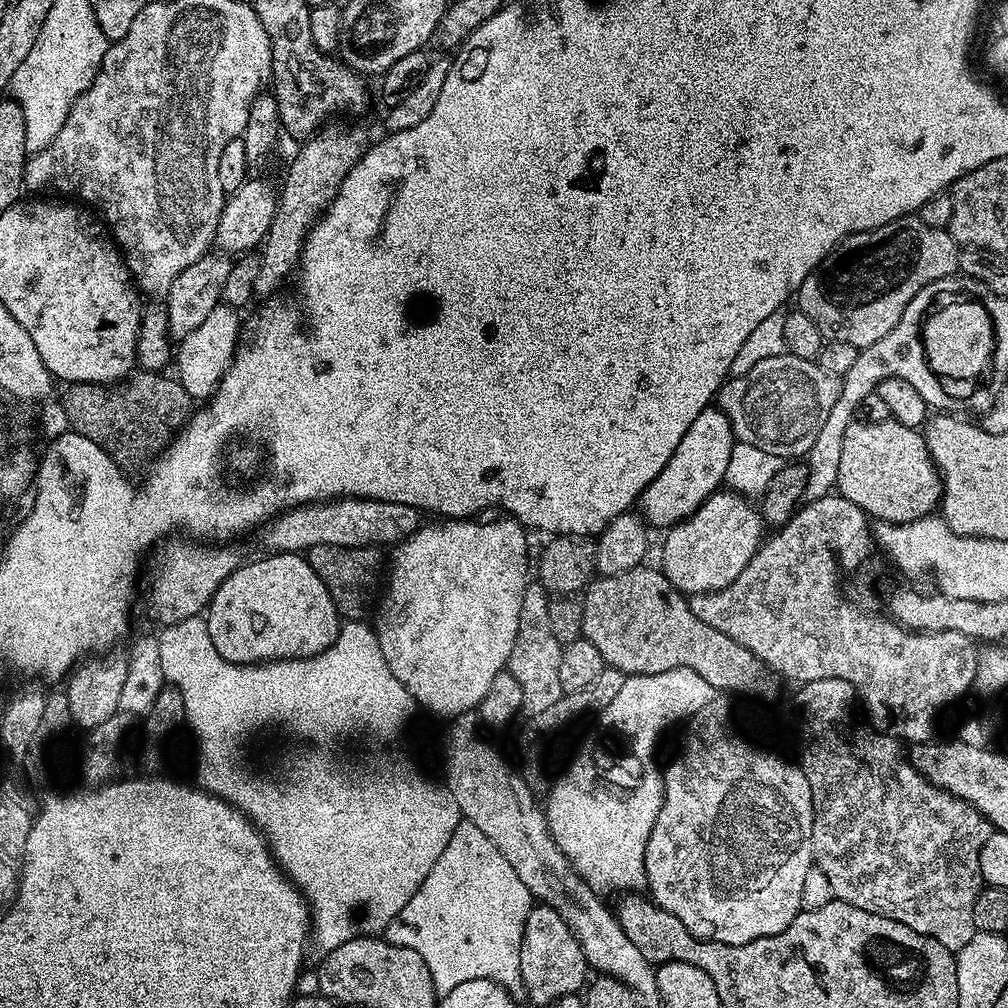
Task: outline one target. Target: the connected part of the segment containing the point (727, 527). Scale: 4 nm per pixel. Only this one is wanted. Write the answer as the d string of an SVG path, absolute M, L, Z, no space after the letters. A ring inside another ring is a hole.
M721 490L681 524L673 524L667 529L665 536L668 537L664 540L658 564L677 592L717 592L730 586L730 582L746 570L766 536L766 525L759 511L748 504L751 503L739 492Z

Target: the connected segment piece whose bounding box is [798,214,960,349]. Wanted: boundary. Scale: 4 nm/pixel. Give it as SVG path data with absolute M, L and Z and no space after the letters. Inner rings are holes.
M919 215L903 216L897 220L886 222L871 232L853 232L845 236L827 258L802 282L798 293L799 311L804 312L818 326L825 341L837 340L850 342L850 346L862 349L878 342L878 338L886 338L894 326L898 326L898 318L902 318L902 310L930 282L938 282L942 278L953 275L960 262L960 252L956 239L947 228L926 226Z

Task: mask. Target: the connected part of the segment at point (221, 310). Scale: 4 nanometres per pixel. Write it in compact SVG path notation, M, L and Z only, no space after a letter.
M221 303L214 306L214 310L210 310L210 315L191 334L186 334L186 338L179 341L174 352L174 376L180 381L182 390L186 390L186 394L192 396L193 401L204 402L212 397L226 370L231 366L236 346L240 343L240 315L237 309Z

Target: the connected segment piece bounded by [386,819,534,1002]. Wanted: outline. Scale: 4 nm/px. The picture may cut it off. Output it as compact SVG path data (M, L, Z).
M461 819L454 834L450 834L450 842L446 842L446 850L442 850L438 862L434 862L434 870L426 874L422 886L418 886L410 902L406 902L406 906L402 906L402 910L398 910L395 918L388 923L386 938L394 946L406 946L406 950L422 954L422 962L426 962L430 970L437 993L454 990L454 986L462 986L462 982L474 982L474 978L486 978L500 984L513 1000L520 1002L525 999L520 947L524 923L533 907L530 890L514 874L513 867L498 852L498 847L477 826Z

